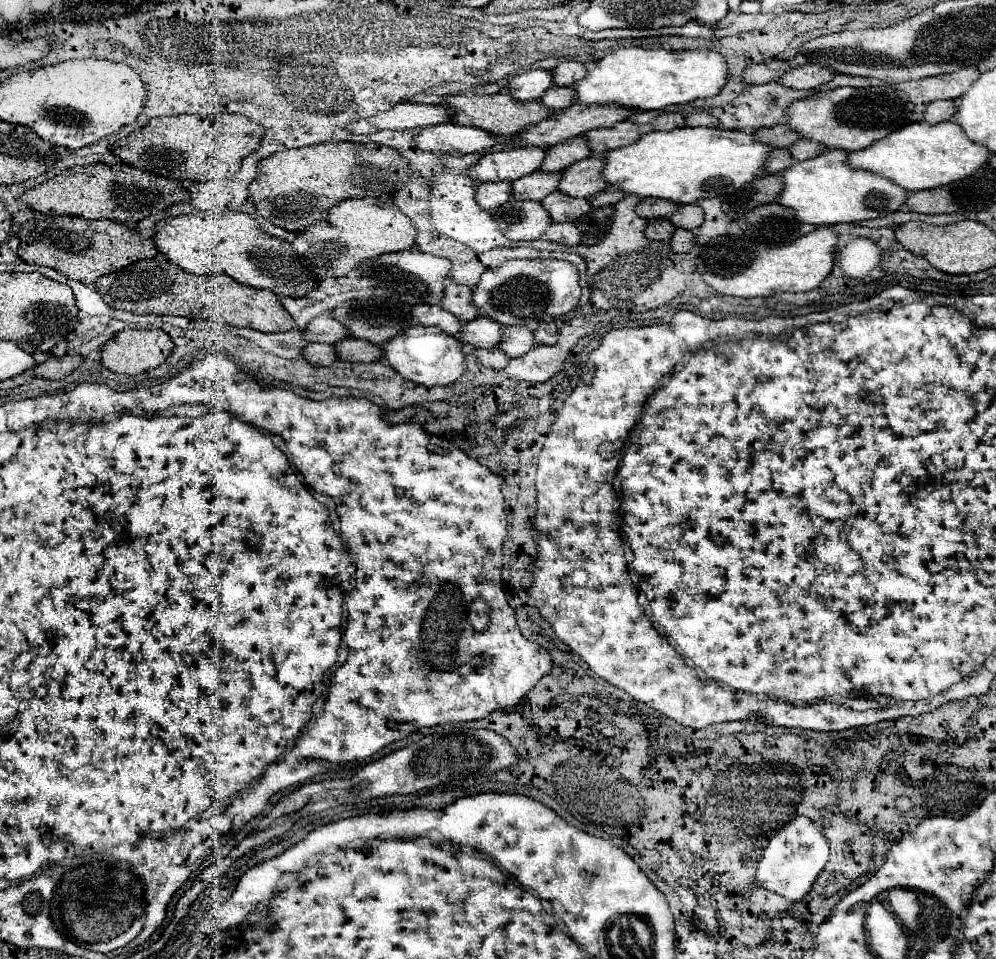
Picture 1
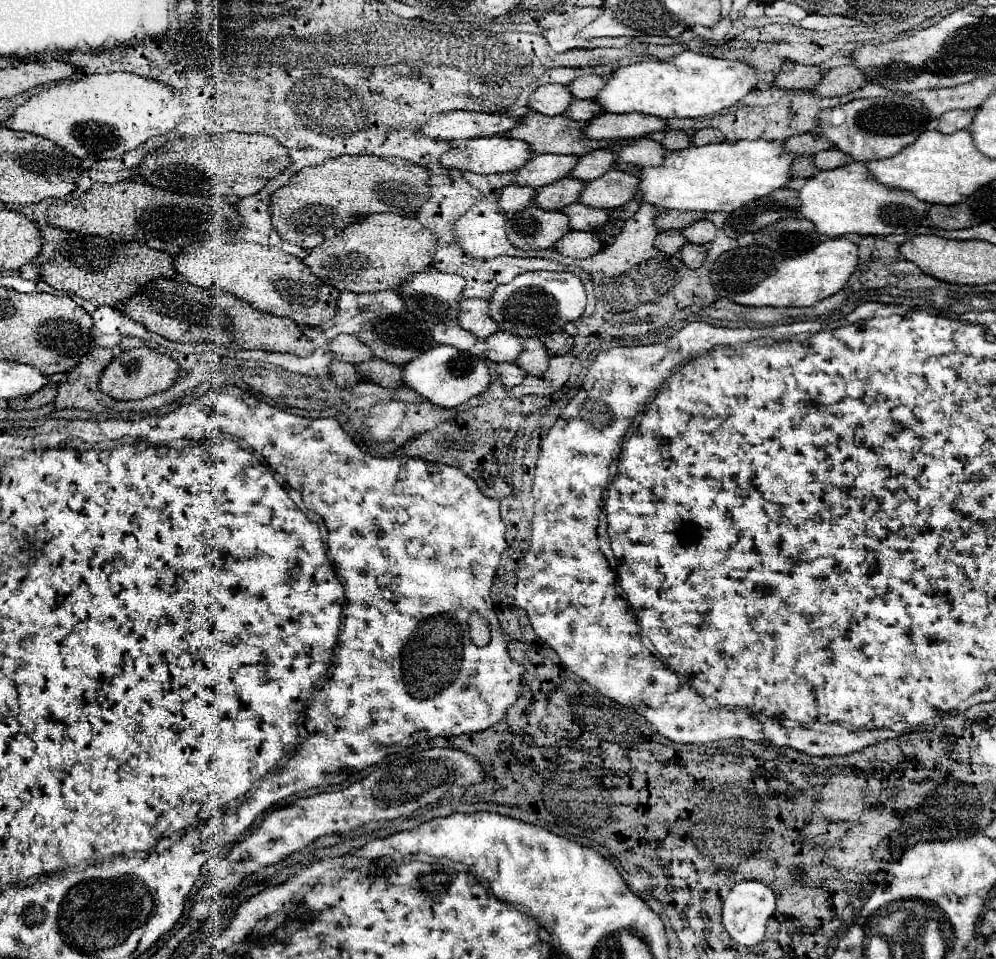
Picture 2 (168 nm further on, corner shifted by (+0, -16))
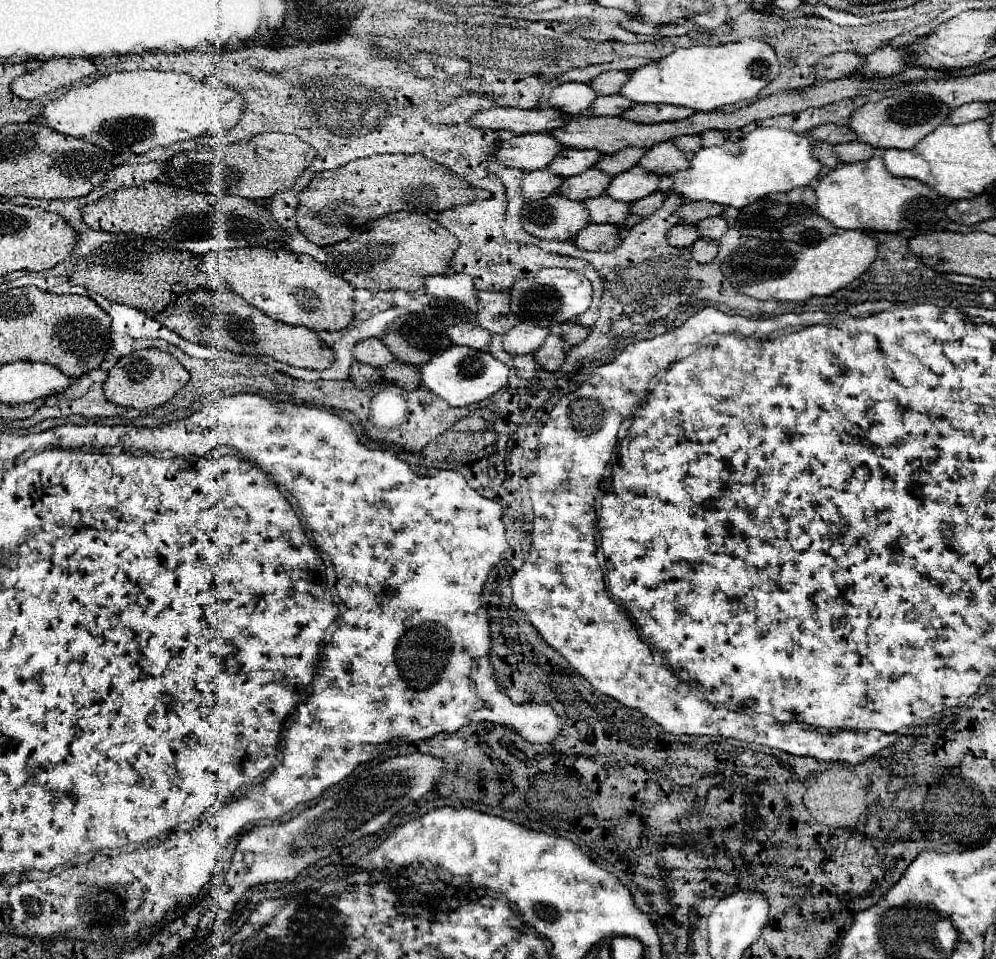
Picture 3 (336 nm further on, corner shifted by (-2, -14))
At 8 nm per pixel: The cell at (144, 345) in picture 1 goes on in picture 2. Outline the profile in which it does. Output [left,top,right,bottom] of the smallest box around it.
[100,348,178,400]

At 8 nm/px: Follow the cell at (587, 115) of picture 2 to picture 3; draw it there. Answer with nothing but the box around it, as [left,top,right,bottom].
[590,96,632,116]

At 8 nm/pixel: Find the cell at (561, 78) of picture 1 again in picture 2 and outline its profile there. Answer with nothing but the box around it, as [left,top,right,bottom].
[570,74,606,100]

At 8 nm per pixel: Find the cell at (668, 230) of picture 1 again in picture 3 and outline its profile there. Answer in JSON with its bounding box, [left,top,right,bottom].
[668,224,700,248]

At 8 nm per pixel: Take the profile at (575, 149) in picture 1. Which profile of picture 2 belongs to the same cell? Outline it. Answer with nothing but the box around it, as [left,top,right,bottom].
[570,150,618,182]

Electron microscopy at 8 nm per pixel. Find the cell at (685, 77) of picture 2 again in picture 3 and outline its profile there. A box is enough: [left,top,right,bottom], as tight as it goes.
[620,40,780,112]

